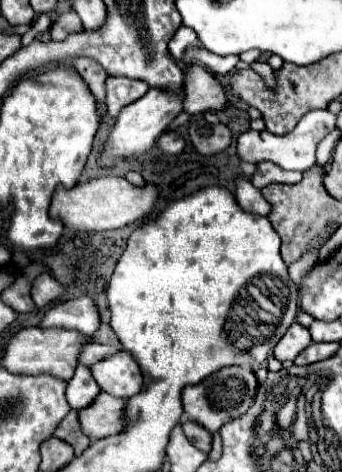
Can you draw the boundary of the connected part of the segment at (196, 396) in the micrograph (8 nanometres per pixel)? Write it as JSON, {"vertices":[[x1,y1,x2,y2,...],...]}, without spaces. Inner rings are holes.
{"vertices":[[226,366,208,378,204,378,200,384,186,386,182,390,182,404,186,418,198,422,204,426,210,434,218,432,226,422,246,414,246,410,254,404,254,396,258,390,258,380,254,372,246,366]]}

